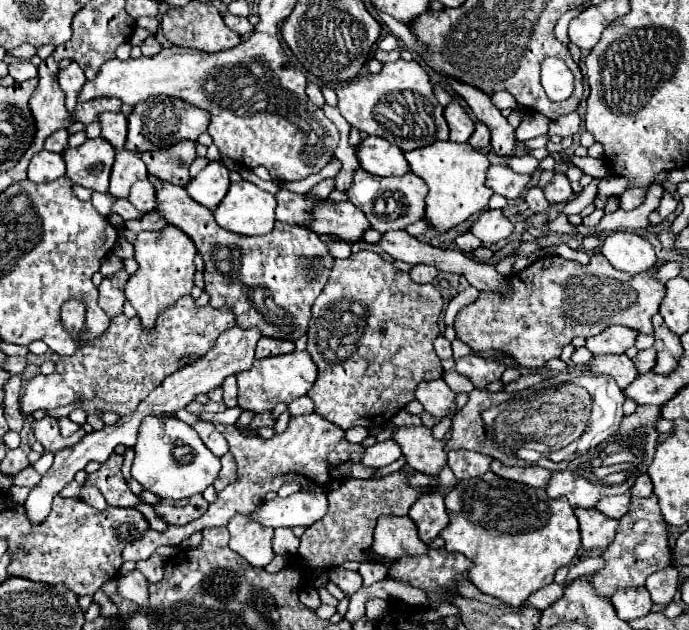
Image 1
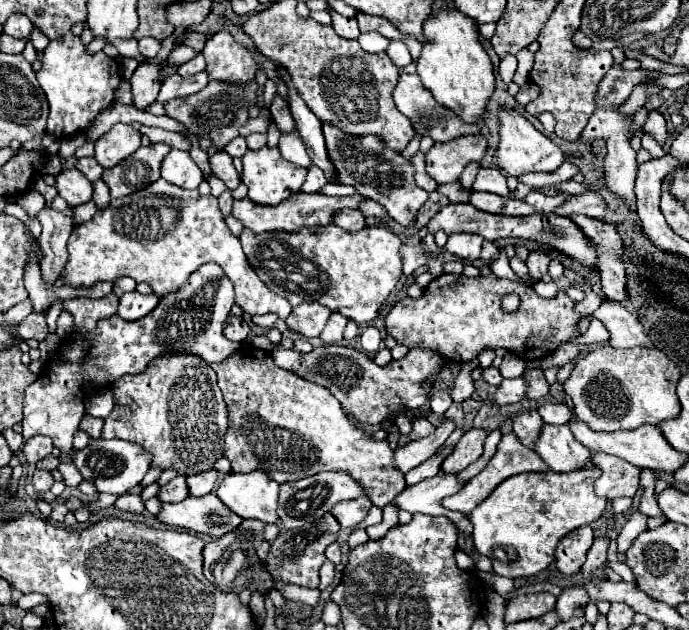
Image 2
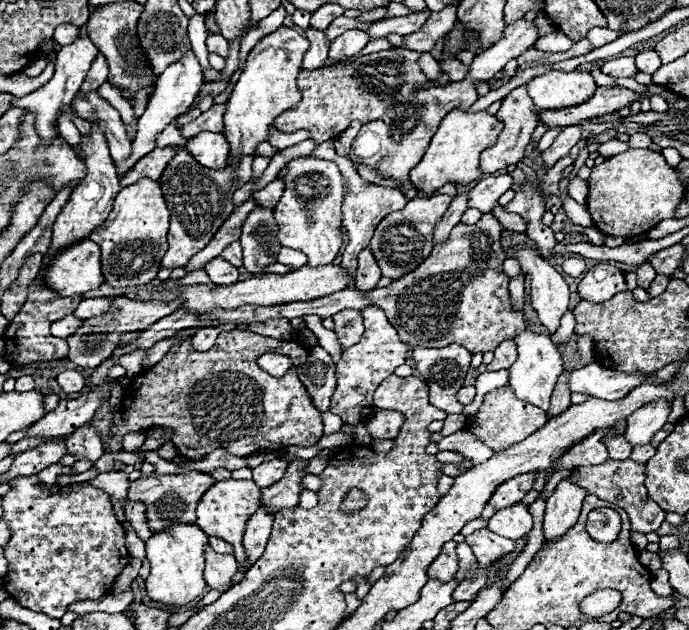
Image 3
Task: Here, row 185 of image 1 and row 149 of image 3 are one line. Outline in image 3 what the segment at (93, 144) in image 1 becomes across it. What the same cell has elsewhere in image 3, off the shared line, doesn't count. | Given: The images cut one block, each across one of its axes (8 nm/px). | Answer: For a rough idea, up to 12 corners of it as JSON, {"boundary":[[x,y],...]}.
{"boundary":[[82,136],[86,176],[56,216],[56,246],[90,236],[120,192],[106,136]]}

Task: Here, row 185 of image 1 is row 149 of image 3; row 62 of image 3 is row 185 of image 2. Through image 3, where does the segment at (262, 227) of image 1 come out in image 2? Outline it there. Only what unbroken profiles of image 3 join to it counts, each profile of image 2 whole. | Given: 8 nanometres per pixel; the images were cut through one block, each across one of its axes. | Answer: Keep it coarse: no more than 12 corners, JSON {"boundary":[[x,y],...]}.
{"boundary":[[264,146],[242,156],[248,198],[276,206],[300,192],[306,168]]}

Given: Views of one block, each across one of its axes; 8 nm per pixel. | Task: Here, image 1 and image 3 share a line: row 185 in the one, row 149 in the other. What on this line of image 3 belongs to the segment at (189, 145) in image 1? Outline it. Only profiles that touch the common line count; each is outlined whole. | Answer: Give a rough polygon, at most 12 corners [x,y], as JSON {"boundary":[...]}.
{"boundary":[[178,146],[158,178],[164,268],[184,266],[232,214],[234,170]]}

